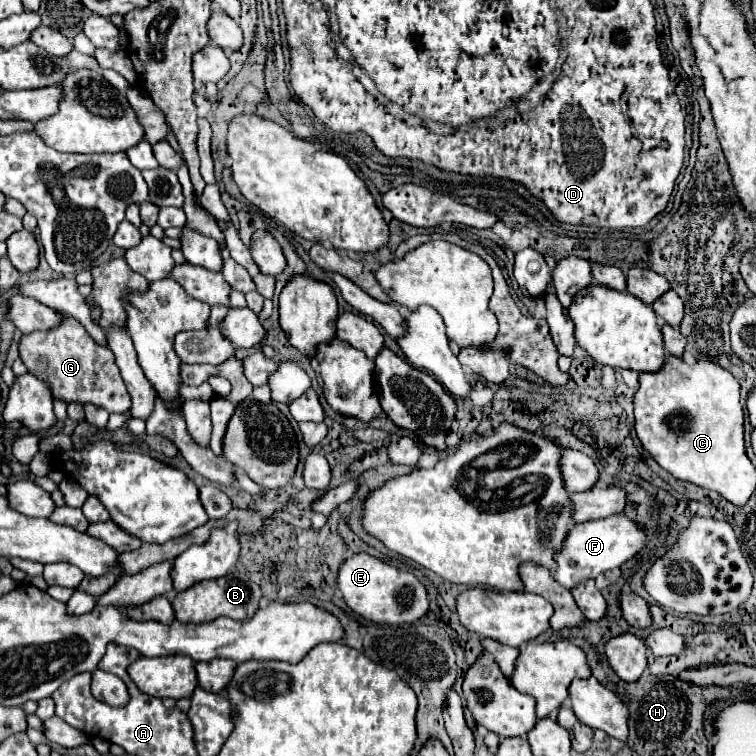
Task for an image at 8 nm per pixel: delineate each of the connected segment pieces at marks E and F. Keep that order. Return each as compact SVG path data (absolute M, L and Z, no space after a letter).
M356 553L340 565L338 589L352 611L374 623L404 625L414 623L428 613L428 593L426 587L406 571L400 571L368 553Z
M612 515L608 519L578 523L578 525L574 525L572 533L568 535L564 549L558 551L558 555L556 555L558 569L552 573L552 577L558 583L562 583L568 591L572 591L578 585L582 585L584 581L594 579L596 575L600 575L608 569L622 567L638 551L644 549L648 539L650 539L650 535L648 535L646 527L626 515Z

